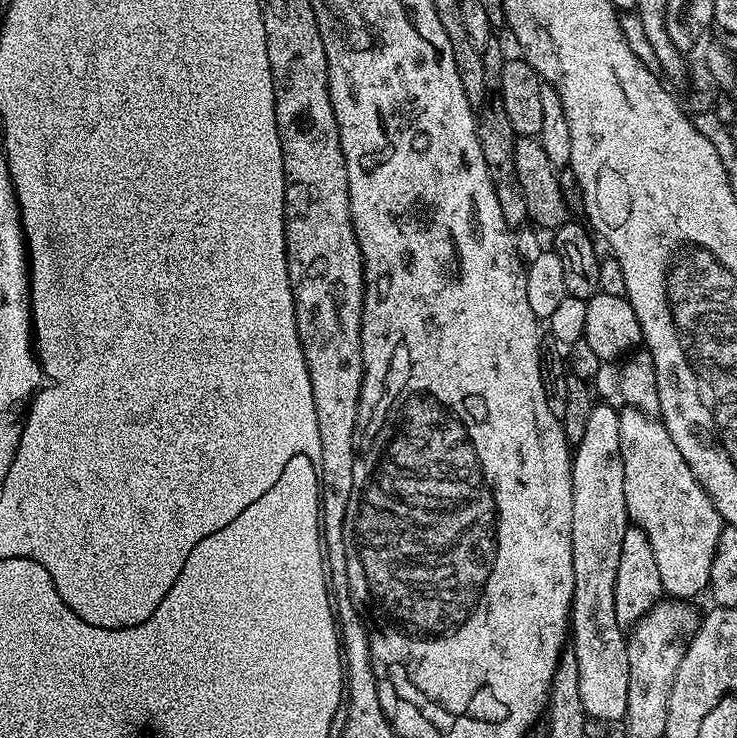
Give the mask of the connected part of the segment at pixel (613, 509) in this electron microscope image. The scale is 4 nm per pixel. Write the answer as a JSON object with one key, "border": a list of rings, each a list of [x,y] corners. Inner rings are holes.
{"border":[[[608,402],[593,405],[585,433],[573,453],[574,598],[570,648],[577,655],[578,687],[586,716],[593,721],[620,722],[626,714],[626,694],[630,694],[630,654],[625,629],[618,626],[618,614],[614,614],[614,582],[618,582],[618,558],[622,558],[622,538],[626,538],[630,521],[625,500],[620,416],[611,406]]]}

